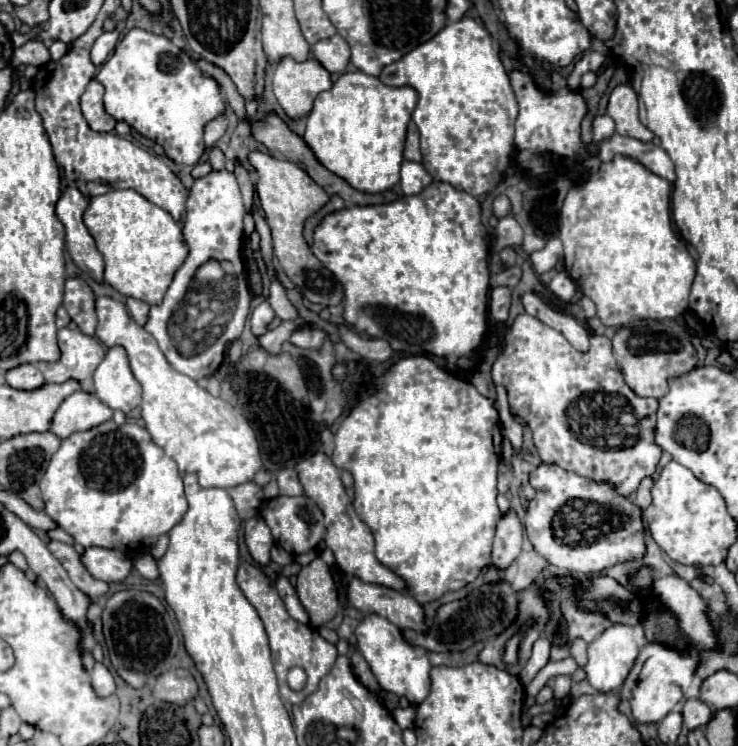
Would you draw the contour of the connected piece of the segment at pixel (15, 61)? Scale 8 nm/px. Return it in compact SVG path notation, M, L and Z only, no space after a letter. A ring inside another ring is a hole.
M28 42L14 50L12 54L12 66L20 64L34 64L34 66L44 66L50 60L50 54L42 42Z

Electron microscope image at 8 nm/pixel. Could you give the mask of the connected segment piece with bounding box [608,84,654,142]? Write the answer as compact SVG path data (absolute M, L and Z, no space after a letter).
M616 86L608 100L608 116L616 122L616 132L636 138L640 142L652 142L654 134L638 118L638 98L630 86Z

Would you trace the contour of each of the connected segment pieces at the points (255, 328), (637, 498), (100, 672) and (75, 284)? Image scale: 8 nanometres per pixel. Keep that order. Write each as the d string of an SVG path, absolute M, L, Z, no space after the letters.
M262 300L254 310L252 310L252 316L250 316L250 326L252 326L252 334L258 338L262 334L266 334L268 330L268 324L274 320L274 310L270 308L268 300Z
M644 478L642 484L638 486L638 490L634 492L634 502L636 502L636 506L642 508L642 510L646 510L646 508L650 506L650 502L652 502L652 496L650 496L652 484L654 484L652 478Z
M96 664L92 670L92 688L100 698L114 694L114 678L104 664Z
M68 278L64 288L64 308L68 310L70 318L78 324L78 328L94 336L98 318L94 318L94 290L82 278Z

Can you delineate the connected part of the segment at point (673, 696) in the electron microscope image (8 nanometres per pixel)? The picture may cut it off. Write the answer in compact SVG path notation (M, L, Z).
M644 644L644 648L640 650L640 656L638 656L634 668L630 670L630 674L624 682L624 688L622 688L622 698L626 698L630 702L634 720L638 724L660 722L682 700L684 692L688 690L688 686L694 678L696 664L698 664L698 654L694 652L694 648L690 648L690 652L686 656L682 656L660 644Z

